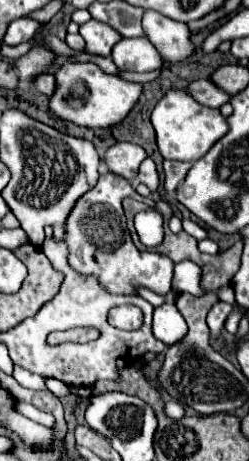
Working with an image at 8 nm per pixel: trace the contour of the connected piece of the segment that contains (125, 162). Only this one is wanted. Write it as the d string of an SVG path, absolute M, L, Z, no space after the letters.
M115 143L107 149L103 161L107 169L119 177L125 177L127 181L133 181L139 169L139 163L145 159L145 151L139 145L133 143Z

